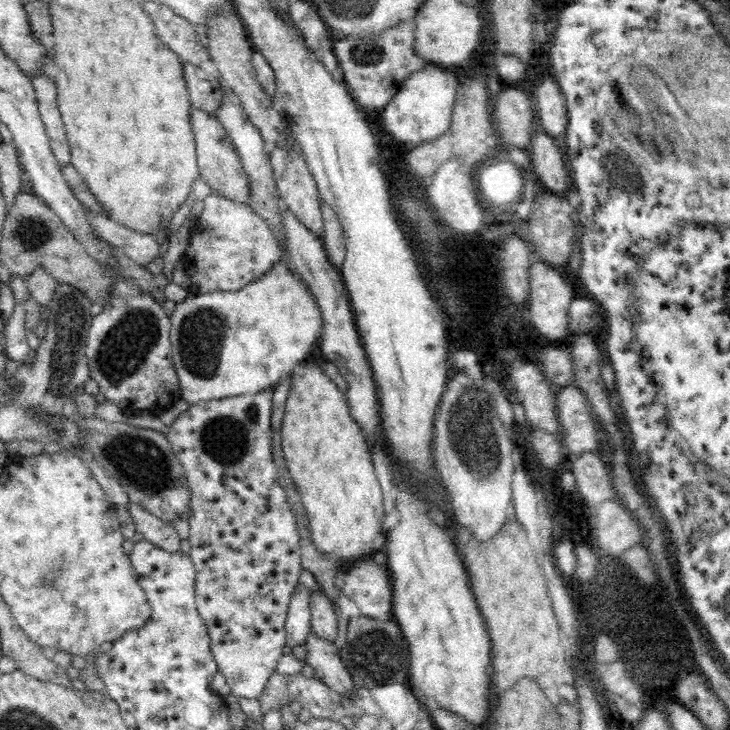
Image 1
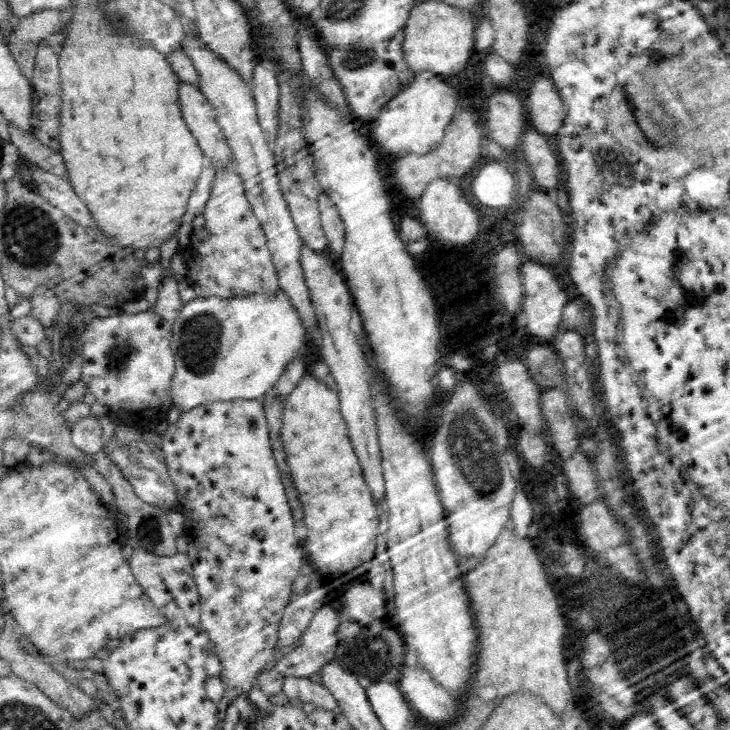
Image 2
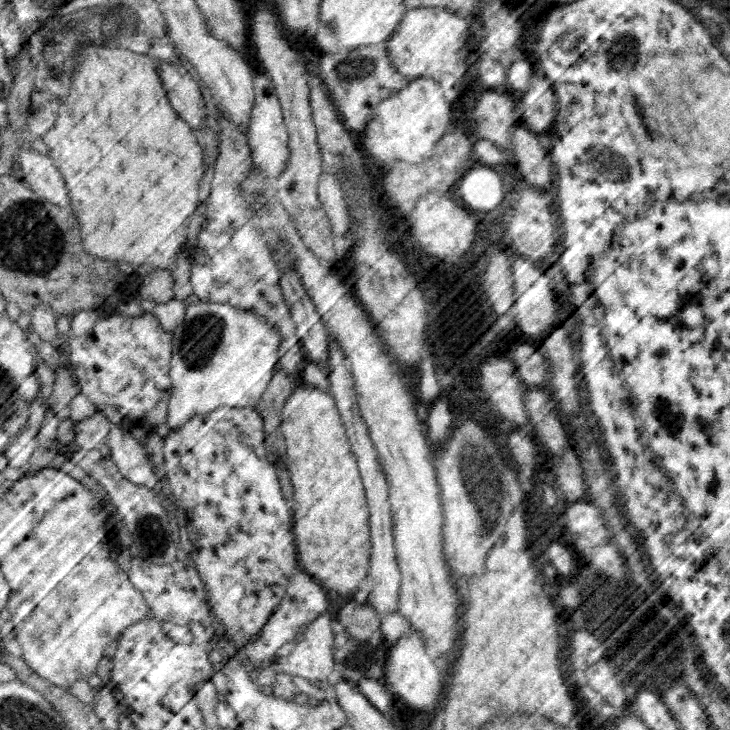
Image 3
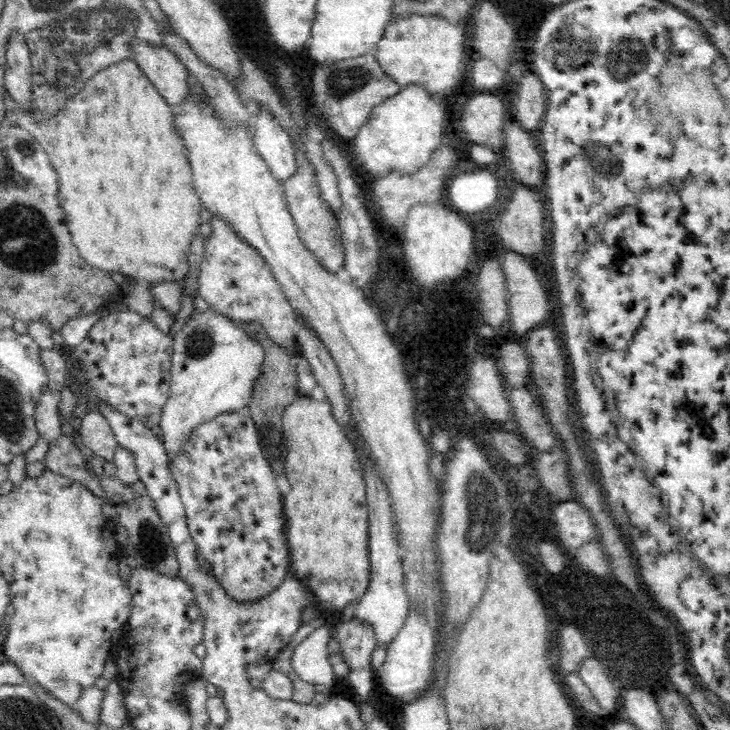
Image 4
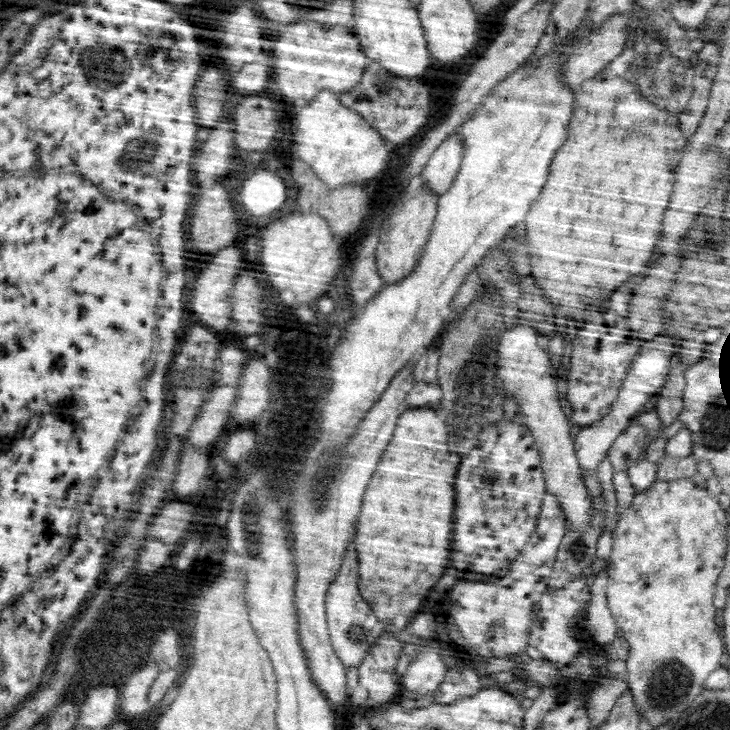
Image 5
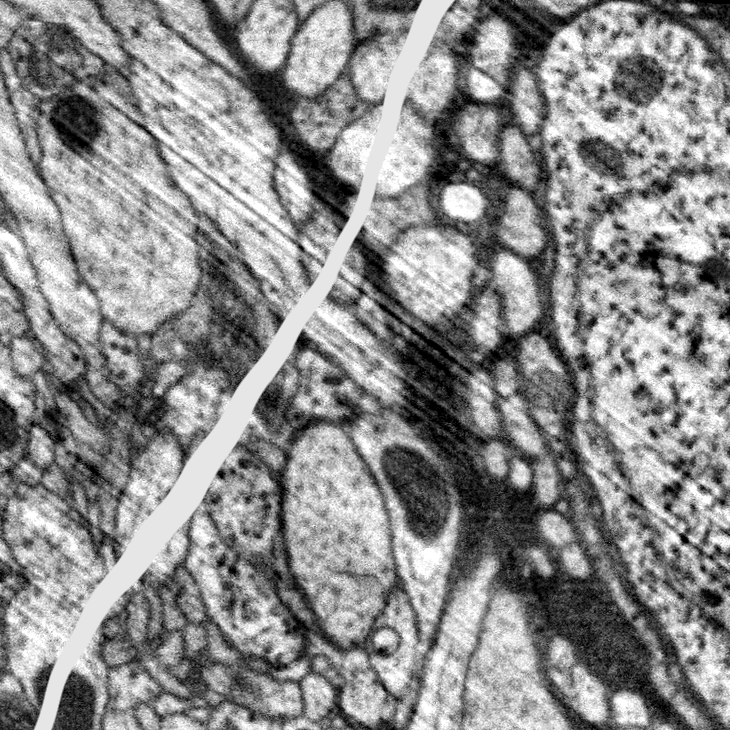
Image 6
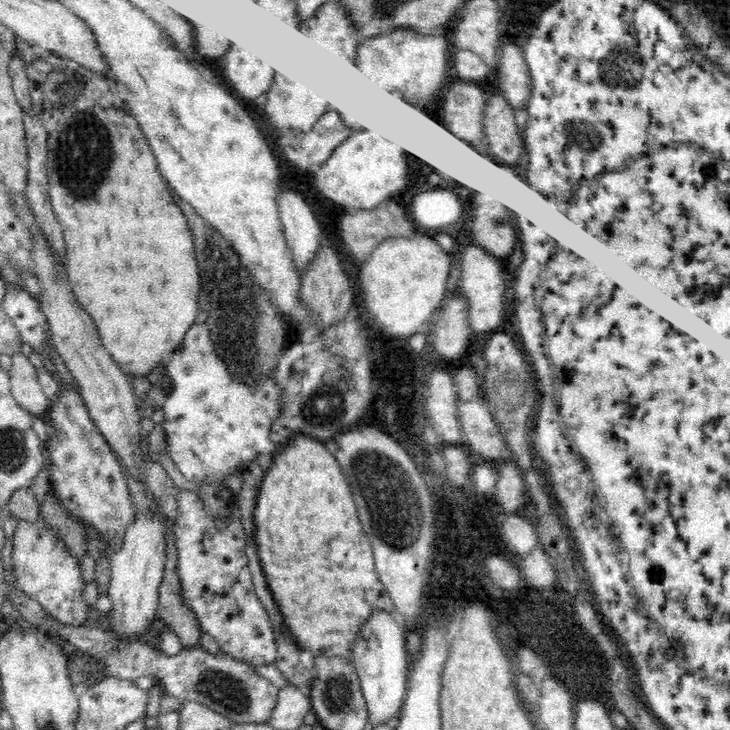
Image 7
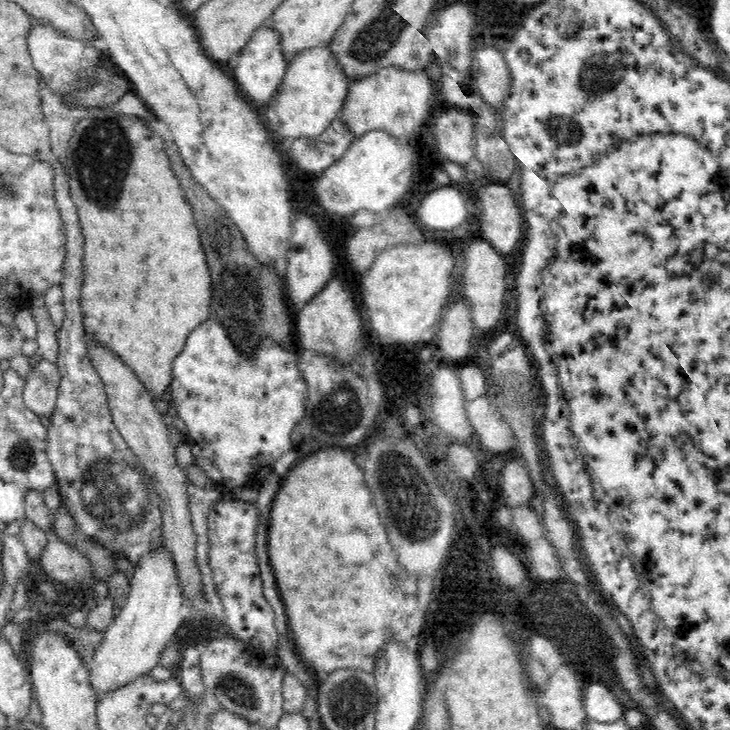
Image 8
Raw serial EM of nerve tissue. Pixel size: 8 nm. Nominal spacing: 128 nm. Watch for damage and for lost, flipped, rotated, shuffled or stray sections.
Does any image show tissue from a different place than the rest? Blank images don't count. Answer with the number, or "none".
none

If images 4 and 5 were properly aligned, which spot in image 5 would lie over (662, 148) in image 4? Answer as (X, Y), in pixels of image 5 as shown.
(67, 148)

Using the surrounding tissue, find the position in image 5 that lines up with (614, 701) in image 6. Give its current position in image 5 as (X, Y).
(125, 696)

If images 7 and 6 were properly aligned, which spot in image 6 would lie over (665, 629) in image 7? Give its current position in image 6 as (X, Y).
(691, 613)

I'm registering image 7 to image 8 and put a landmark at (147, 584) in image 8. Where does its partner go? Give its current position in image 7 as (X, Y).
(127, 593)

